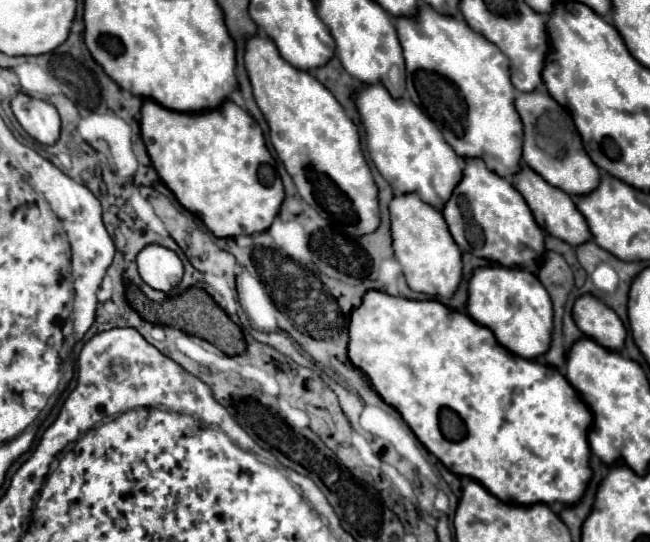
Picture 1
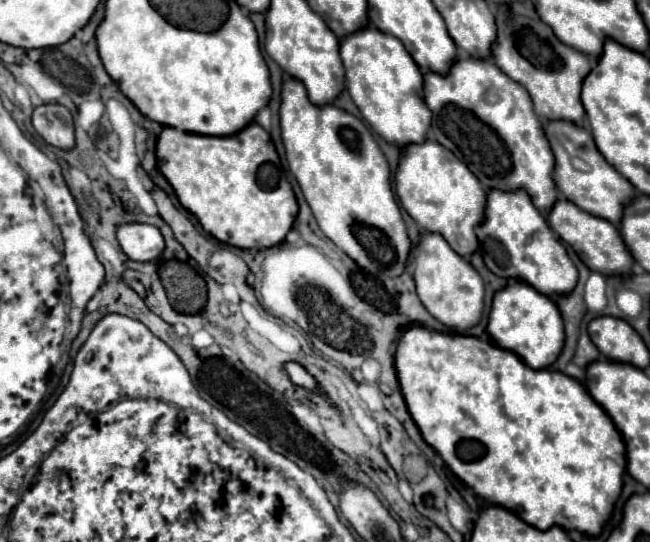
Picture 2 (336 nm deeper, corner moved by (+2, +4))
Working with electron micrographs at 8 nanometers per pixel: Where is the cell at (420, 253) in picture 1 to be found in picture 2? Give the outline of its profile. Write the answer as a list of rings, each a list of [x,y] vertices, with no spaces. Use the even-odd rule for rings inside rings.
[[[425,234],[421,238],[415,258],[415,284],[423,306],[447,328],[465,332],[479,324],[485,306],[483,280],[465,258],[453,252],[441,234]]]

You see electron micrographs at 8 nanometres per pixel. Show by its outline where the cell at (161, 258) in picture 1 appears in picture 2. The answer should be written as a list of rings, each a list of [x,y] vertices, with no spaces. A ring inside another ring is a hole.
[[[121,224],[117,226],[117,240],[121,250],[137,262],[151,262],[161,258],[165,250],[163,236],[159,228],[151,224]]]

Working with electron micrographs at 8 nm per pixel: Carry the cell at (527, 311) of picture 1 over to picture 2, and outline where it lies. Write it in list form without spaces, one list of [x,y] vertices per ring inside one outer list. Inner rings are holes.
[[[513,280],[511,284],[507,284],[507,288],[495,294],[487,332],[491,334],[497,346],[515,352],[521,360],[525,360],[535,370],[549,368],[561,354],[565,342],[563,322],[557,304],[549,296],[539,294],[533,286],[521,280]]]

